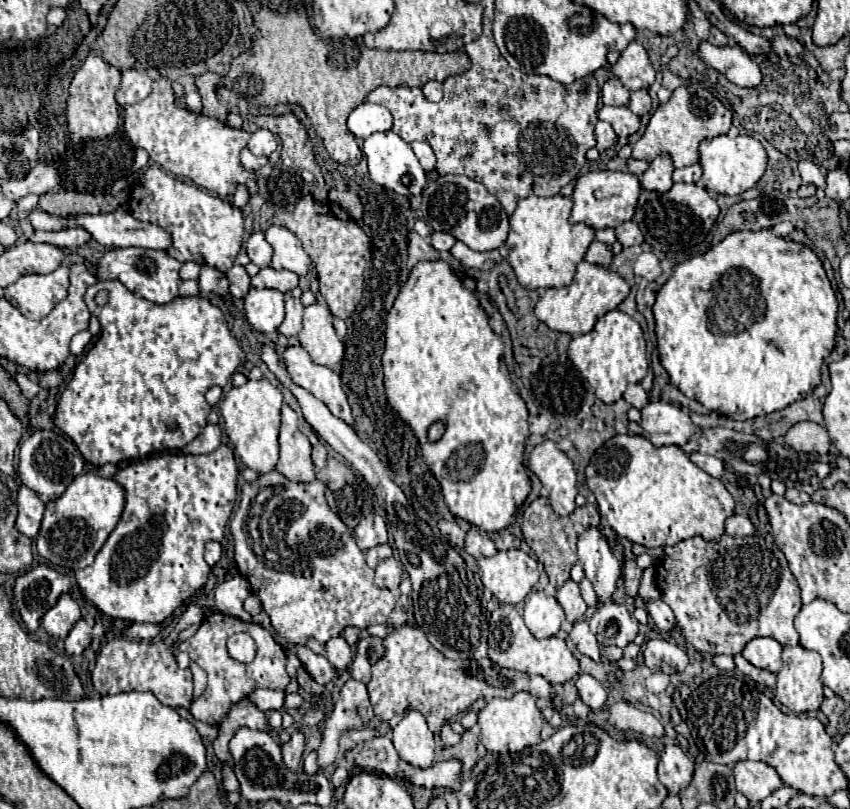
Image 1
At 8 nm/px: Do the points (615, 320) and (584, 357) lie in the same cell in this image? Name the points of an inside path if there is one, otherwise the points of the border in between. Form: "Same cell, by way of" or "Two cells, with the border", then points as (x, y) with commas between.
Same cell, by way of (601, 339)

